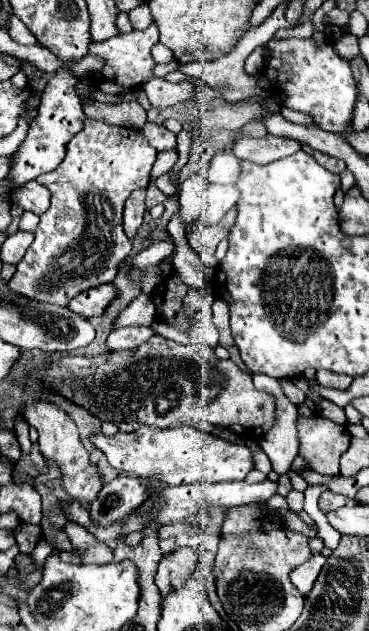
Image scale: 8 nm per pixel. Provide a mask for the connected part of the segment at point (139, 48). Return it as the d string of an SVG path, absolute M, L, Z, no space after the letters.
M152 24L152 28L146 28L146 30L134 30L132 34L120 34L120 36L108 38L104 42L92 42L90 54L96 54L104 60L104 68L98 72L98 76L102 78L102 84L98 84L96 88L104 94L122 94L124 90L132 92L136 86L154 78L156 62L150 54L150 48L156 42L158 42L156 24Z

